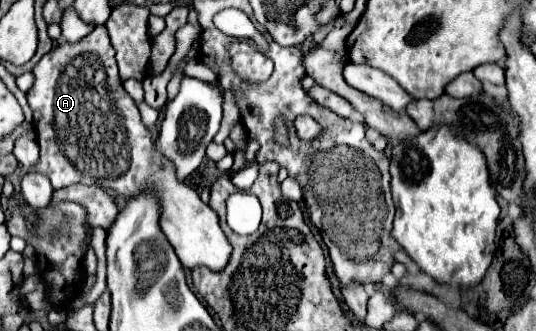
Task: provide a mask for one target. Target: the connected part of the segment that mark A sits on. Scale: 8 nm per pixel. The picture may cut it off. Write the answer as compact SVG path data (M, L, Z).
M97 26L89 36L85 36L75 44L69 42L59 44L39 60L39 64L33 70L33 76L35 76L35 84L27 92L27 98L33 110L33 124L35 124L41 156L31 170L45 174L55 190L71 184L97 182L99 186L107 186L117 194L131 198L131 194L137 194L143 188L153 188L163 208L161 230L165 232L167 240L175 248L179 262L189 270L193 270L195 266L207 266L213 272L221 272L227 266L233 248L219 226L219 218L205 202L201 202L199 194L193 188L177 180L175 168L169 162L165 162L161 154L153 150L151 132L143 126L133 98L121 86L117 74L115 50L109 42L107 30L103 26Z

